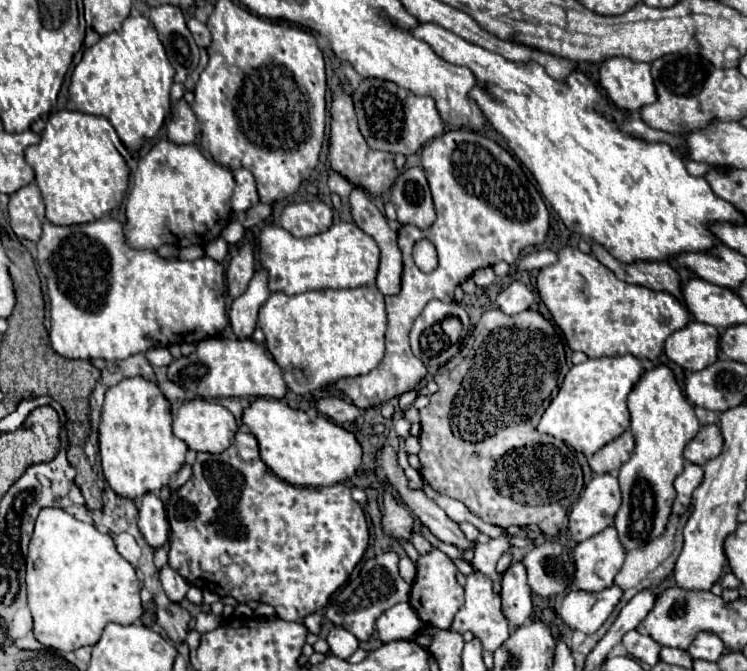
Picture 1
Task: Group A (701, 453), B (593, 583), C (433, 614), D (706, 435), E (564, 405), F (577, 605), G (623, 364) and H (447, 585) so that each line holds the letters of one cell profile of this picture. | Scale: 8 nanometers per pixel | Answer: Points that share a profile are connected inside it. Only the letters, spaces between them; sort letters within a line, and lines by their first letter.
A D
B
C H
E G
F

